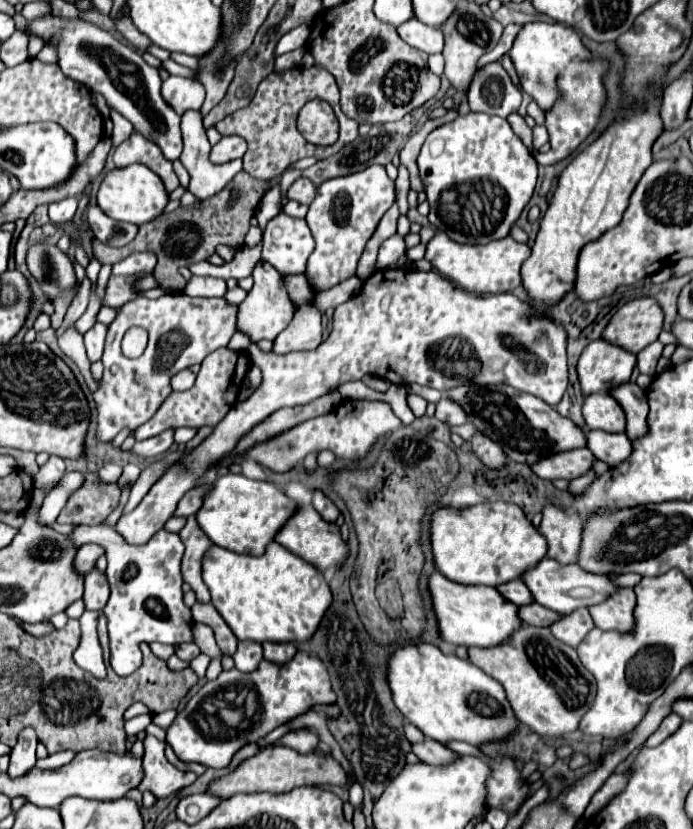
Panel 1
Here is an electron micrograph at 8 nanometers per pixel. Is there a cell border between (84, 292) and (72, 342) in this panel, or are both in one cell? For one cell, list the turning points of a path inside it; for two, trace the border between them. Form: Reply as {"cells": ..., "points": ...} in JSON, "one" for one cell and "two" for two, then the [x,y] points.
{"cells":"two","points":[[58,339],[59,335],[63,335],[63,333],[65,333],[65,331],[67,331],[67,329],[69,329],[71,325],[75,324]]}

